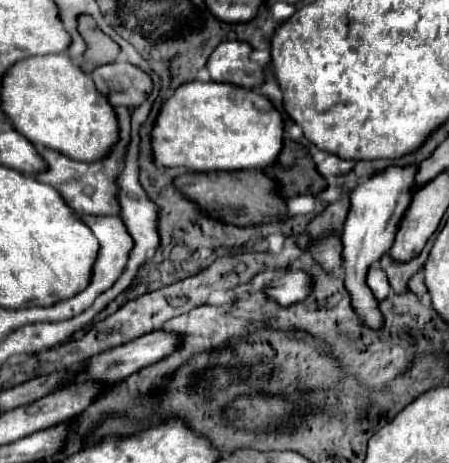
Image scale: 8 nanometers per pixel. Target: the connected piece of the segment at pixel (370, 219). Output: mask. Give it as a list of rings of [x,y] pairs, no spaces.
[[[391,166],[375,174],[367,182],[359,184],[351,192],[351,210],[347,214],[345,228],[341,234],[341,244],[343,244],[341,260],[343,260],[343,270],[345,270],[343,284],[345,284],[345,290],[349,290],[353,310],[357,310],[357,316],[361,318],[361,322],[365,322],[365,326],[369,326],[369,330],[381,330],[381,312],[377,310],[377,300],[373,298],[365,282],[367,272],[369,272],[369,266],[379,262],[381,256],[391,248],[393,236],[397,232],[397,224],[411,202],[411,188],[413,188],[415,172],[417,172],[415,166],[407,166],[407,168]]]

